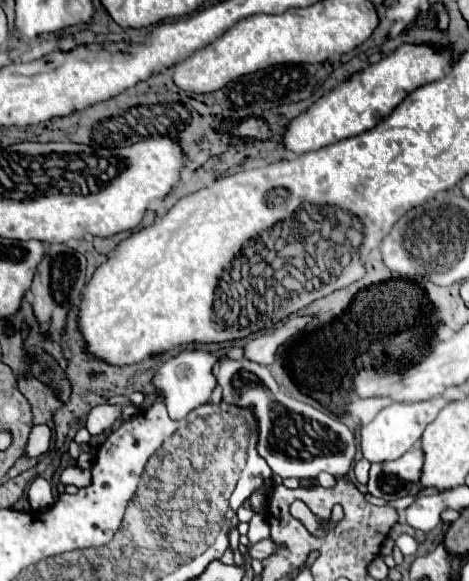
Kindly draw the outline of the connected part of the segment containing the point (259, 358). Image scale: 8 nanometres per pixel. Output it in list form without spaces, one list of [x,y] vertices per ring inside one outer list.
[[[303,315],[287,317],[287,321],[279,323],[273,331],[247,341],[243,345],[243,357],[249,361],[255,361],[259,365],[271,365],[271,361],[275,359],[275,349],[283,341],[287,341],[287,337],[291,337],[291,333],[299,333],[299,329],[303,329],[303,325],[307,325],[309,321],[311,321],[311,317],[303,317]]]

